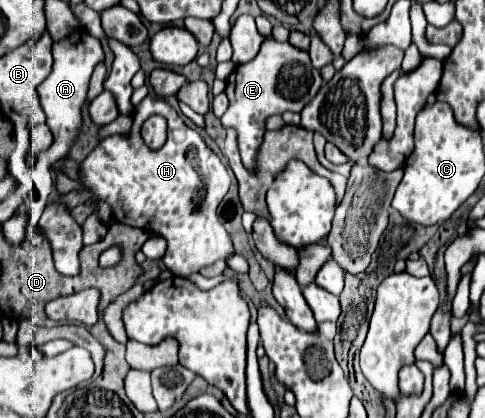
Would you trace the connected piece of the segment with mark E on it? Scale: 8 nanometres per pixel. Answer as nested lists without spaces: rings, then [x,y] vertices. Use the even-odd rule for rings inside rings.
[[[266,39],[260,47],[260,53],[244,63],[238,65],[232,73],[234,79],[228,79],[228,99],[230,107],[226,115],[220,119],[222,127],[232,127],[238,133],[238,149],[242,155],[242,163],[248,171],[256,171],[256,157],[260,145],[264,141],[264,121],[272,115],[282,115],[286,111],[300,113],[318,93],[322,85],[320,71],[312,67],[308,51],[292,47],[292,43],[280,43],[276,39]]]

